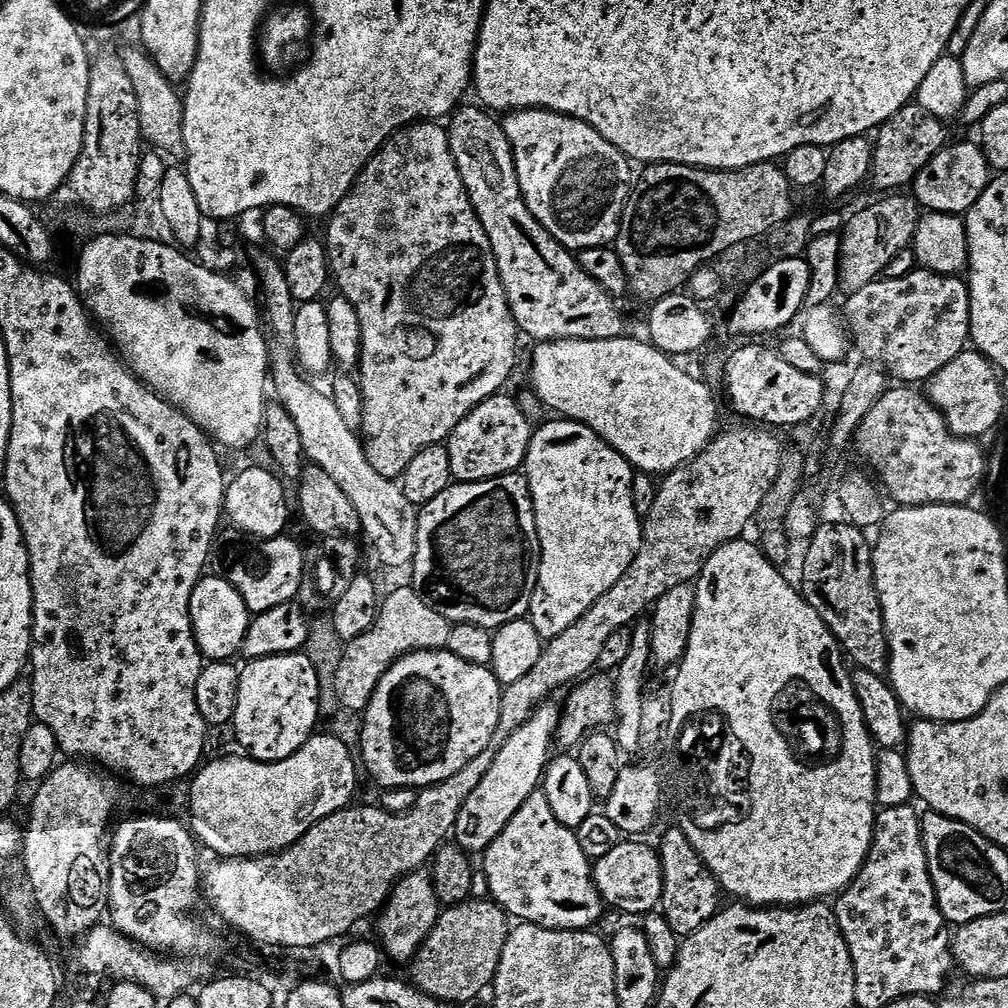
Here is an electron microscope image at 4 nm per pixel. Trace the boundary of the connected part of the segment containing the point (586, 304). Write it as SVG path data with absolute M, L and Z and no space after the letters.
M461 107L451 117L447 125L448 141L476 217L490 238L517 329L523 335L525 332L532 342L621 339L625 332L624 316L616 305L619 303L534 218L520 189L503 123L491 111L475 107Z

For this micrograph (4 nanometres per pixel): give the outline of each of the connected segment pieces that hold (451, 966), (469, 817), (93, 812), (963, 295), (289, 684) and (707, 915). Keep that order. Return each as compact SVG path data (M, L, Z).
M488 898L476 899L443 909L410 964L411 983L452 1006L470 1002L491 987L512 929L508 914L499 904Z
M545 702L538 705L534 714L502 746L502 750L496 752L494 763L490 766L486 778L466 798L466 806L462 806L462 814L458 814L454 840L457 845L469 854L482 854L506 830L506 822L522 810L522 802L530 798L540 787L544 778L544 771L548 769L550 755L548 751L554 748L556 727L560 724L562 711L559 703Z
M64 763L39 781L24 832L22 861L39 915L48 919L62 939L76 942L106 916L108 839L112 815L120 804L120 788L111 775L91 763Z
M917 268L898 279L881 278L851 293L844 309L844 320L853 344L865 361L883 368L904 384L925 383L965 350L969 343L970 296L967 281Z
M304 654L286 656L267 656L243 665L240 672L240 685L237 690L236 712L231 727L236 727L236 740L243 751L254 760L264 760L273 764L290 758L317 731L319 716L319 680L311 665L310 658Z
M672 826L664 832L658 843L662 866L662 896L659 907L666 920L680 938L695 934L699 928L706 926L722 907L722 889L706 862L692 845L692 836L683 832L679 826Z

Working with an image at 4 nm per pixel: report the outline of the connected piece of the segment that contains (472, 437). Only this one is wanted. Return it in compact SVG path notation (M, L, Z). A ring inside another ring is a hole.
M497 394L491 396L486 402L482 402L452 431L446 441L446 447L450 454L450 470L453 481L461 484L473 484L479 480L489 480L505 476L508 472L516 472L523 469L524 459L530 446L530 438L534 427L526 420L522 410L519 409L517 401L512 396Z

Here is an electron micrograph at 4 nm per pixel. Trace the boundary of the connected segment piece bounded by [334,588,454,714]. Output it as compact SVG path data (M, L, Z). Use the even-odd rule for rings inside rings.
M396 588L387 596L388 593L379 601L373 625L360 637L344 644L334 688L337 690L338 702L352 714L363 714L368 709L378 682L382 682L382 674L390 670L394 661L401 660L411 652L438 652L447 649L454 638L453 621L447 620L437 610L435 603L427 604L414 589Z

